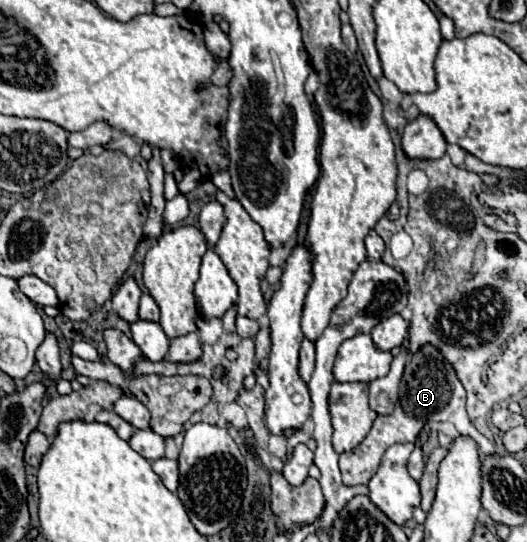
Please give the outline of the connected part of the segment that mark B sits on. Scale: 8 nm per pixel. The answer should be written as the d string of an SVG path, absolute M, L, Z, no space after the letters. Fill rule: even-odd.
M424 344L418 352L410 354L404 376L402 376L402 386L404 386L404 390L400 390L400 400L396 404L394 412L388 416L378 416L372 424L372 430L358 444L358 447L339 455L339 468L344 486L368 484L380 466L380 460L382 460L386 448L390 448L396 442L414 442L428 422L452 422L460 434L466 434L478 442L482 456L496 454L496 450L488 442L488 438L482 436L472 426L472 422L466 414L466 408L464 408L466 390L464 390L462 382L458 380L454 366L448 364L448 360L442 356L442 352L436 346Z

